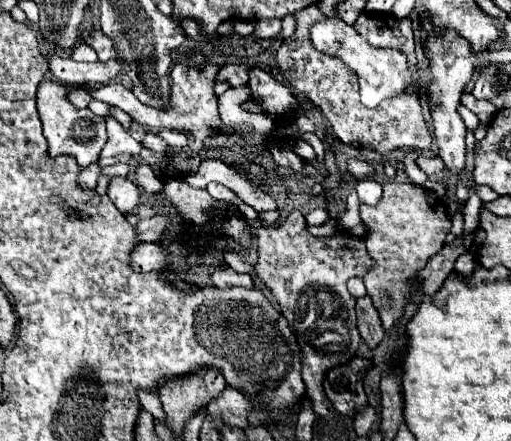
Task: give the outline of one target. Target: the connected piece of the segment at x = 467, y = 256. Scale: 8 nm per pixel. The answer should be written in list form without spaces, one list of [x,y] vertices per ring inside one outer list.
[[[463,253],[463,255],[459,255],[457,261],[455,261],[455,271],[457,271],[457,273],[471,275],[473,267],[475,267],[475,257],[473,257],[471,253]]]

